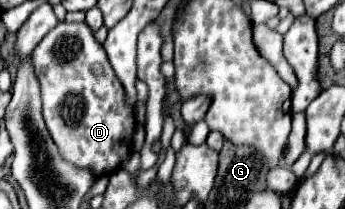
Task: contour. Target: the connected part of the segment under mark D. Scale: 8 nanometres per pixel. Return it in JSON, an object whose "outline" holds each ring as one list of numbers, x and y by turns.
{"outline":[[58,23,32,51,32,67,42,89,42,113,46,127,64,161,92,173,114,173,132,155,132,137,136,131,134,105,126,103,124,87,116,77,104,47,94,39,86,23]]}

